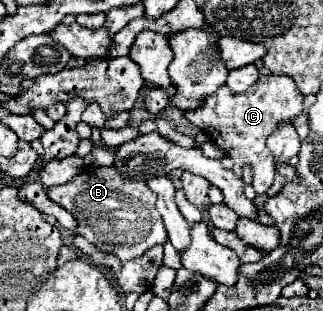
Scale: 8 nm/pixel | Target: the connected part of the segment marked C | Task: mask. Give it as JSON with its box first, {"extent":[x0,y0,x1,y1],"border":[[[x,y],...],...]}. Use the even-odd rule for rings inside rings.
{"extent":[183,74,303,194],"border":[[[269,74],[259,76],[259,80],[245,94],[231,94],[227,86],[221,86],[215,94],[211,94],[203,106],[195,112],[183,112],[187,120],[199,126],[203,132],[211,136],[211,140],[227,154],[237,166],[253,166],[253,188],[257,194],[265,194],[273,184],[275,164],[271,160],[269,150],[265,148],[265,140],[277,130],[279,124],[289,122],[303,112],[303,96],[297,92],[297,86],[291,76],[285,74]]]}

